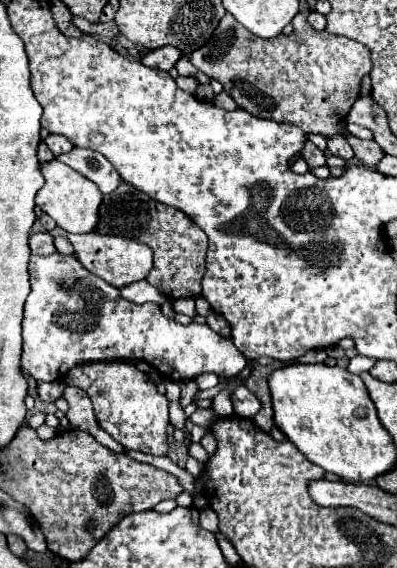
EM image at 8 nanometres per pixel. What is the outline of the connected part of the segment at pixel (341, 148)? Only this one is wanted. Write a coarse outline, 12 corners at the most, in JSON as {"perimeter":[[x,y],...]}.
{"perimeter":[[342,136],[328,140],[330,154],[350,162],[354,158],[350,144]]}

